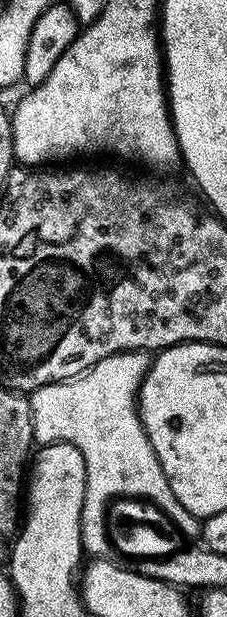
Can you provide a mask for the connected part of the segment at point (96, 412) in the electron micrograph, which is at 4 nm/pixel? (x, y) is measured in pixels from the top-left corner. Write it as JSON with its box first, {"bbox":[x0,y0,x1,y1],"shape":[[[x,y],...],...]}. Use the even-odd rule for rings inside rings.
{"bbox":[30,351,201,555],"shape":[[[132,351],[130,353],[115,353],[112,357],[101,359],[93,368],[88,369],[79,377],[73,377],[69,381],[55,381],[52,385],[46,385],[36,389],[30,394],[31,414],[33,415],[33,431],[35,441],[43,445],[52,445],[54,441],[73,443],[77,451],[85,459],[85,471],[87,482],[85,483],[85,499],[81,511],[81,535],[83,547],[88,554],[103,555],[108,552],[109,542],[107,539],[107,504],[111,493],[151,493],[155,501],[163,504],[163,509],[171,509],[175,521],[183,525],[183,529],[192,529],[198,534],[201,529],[200,518],[194,517],[181,503],[177,503],[177,495],[169,487],[165,479],[165,471],[153,451],[153,447],[147,438],[147,432],[139,418],[137,398],[139,385],[147,374],[149,357],[146,352]]]}

